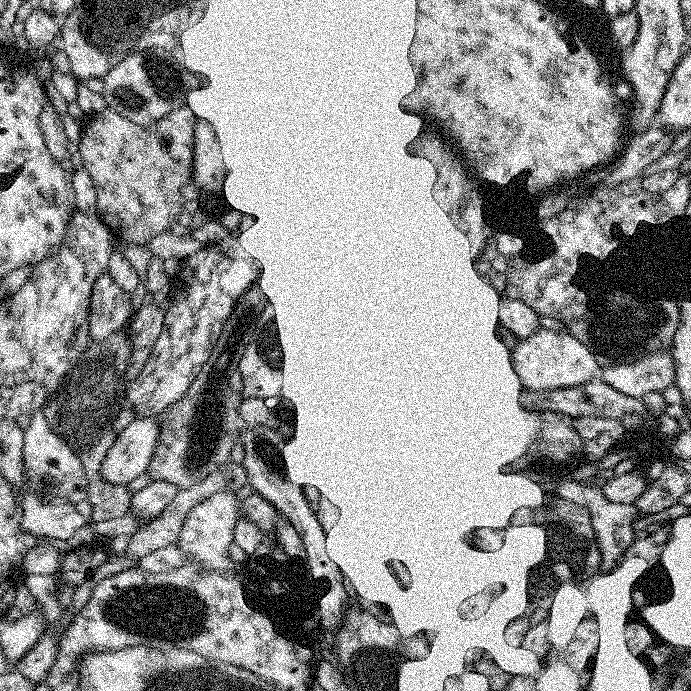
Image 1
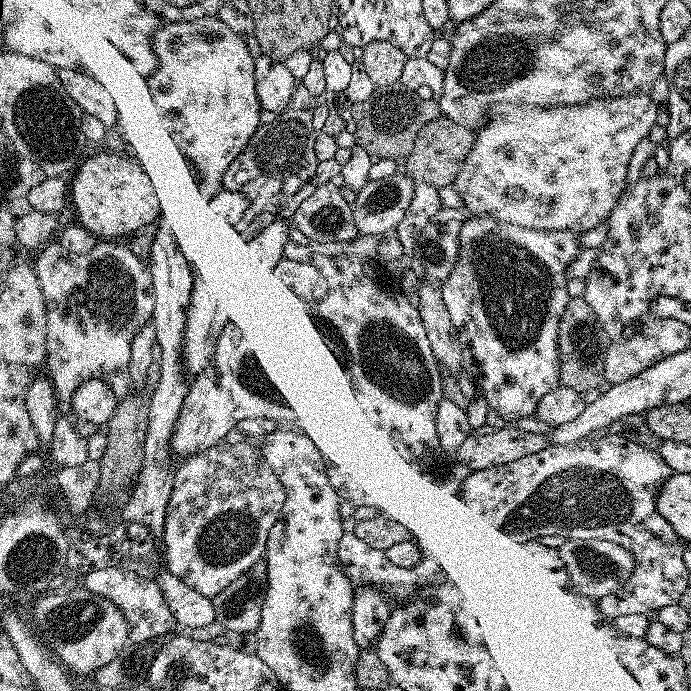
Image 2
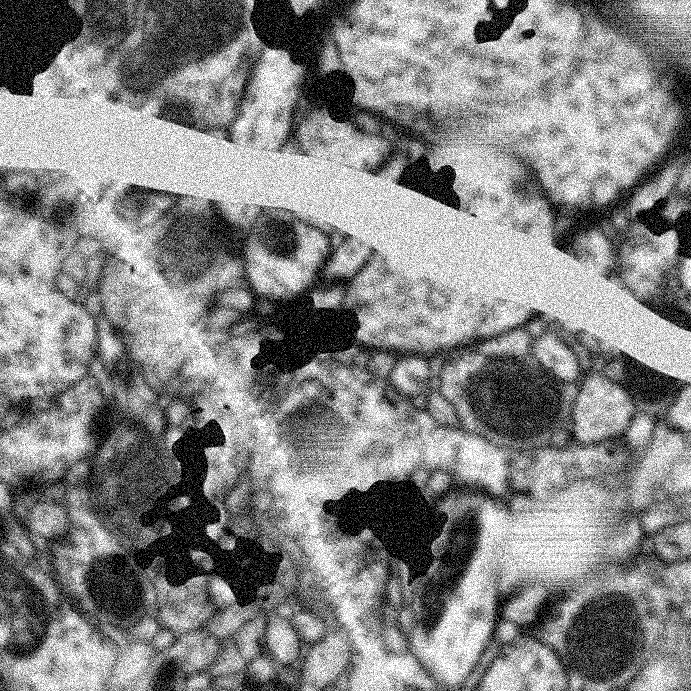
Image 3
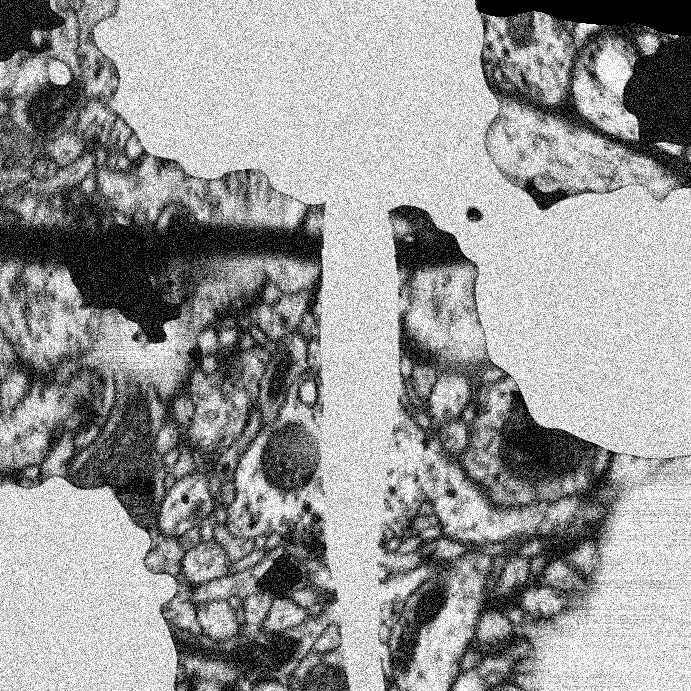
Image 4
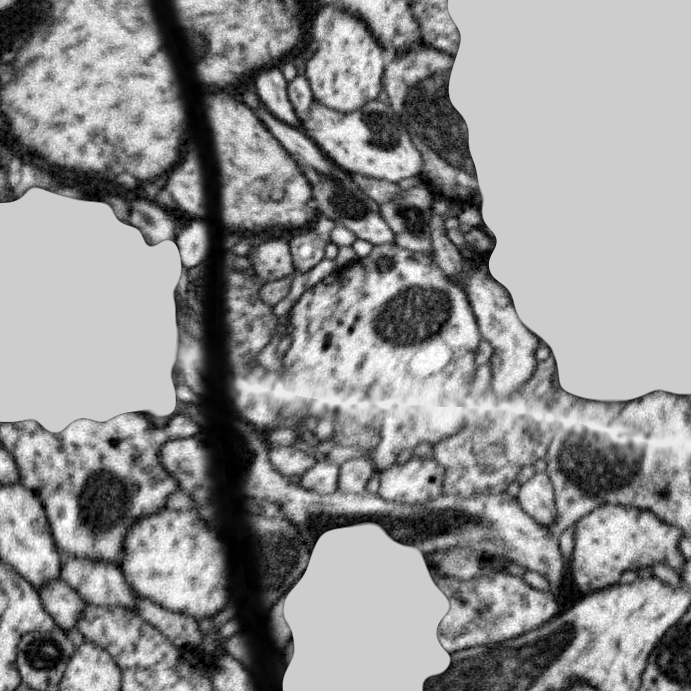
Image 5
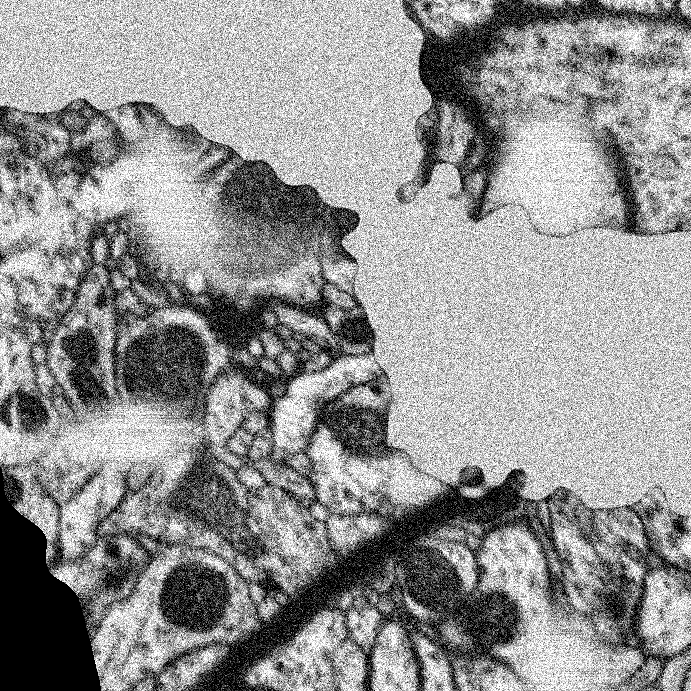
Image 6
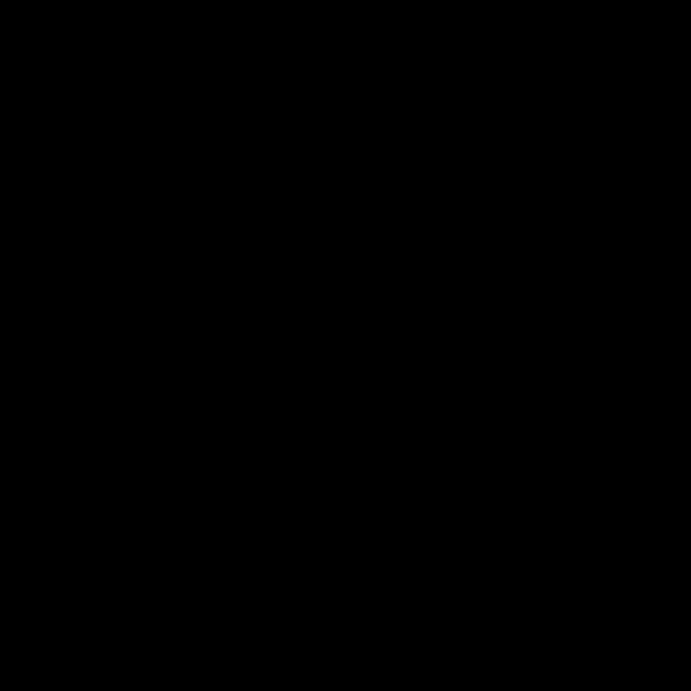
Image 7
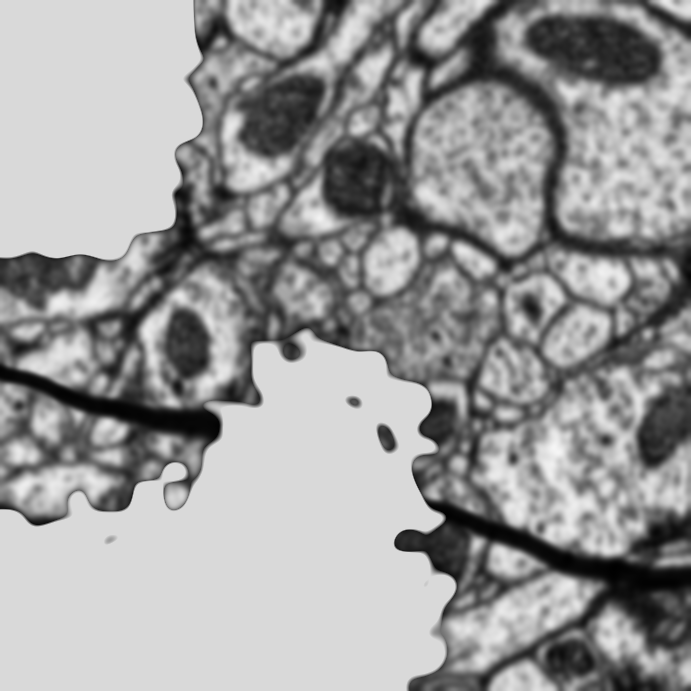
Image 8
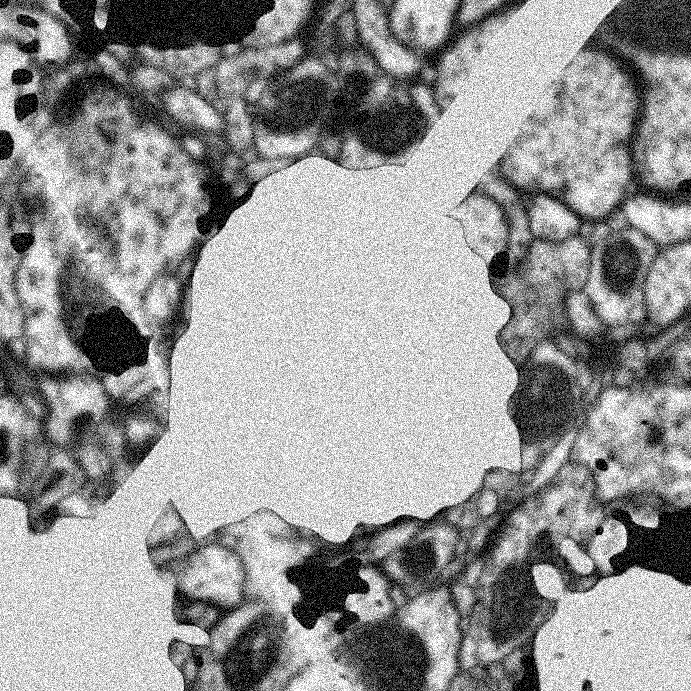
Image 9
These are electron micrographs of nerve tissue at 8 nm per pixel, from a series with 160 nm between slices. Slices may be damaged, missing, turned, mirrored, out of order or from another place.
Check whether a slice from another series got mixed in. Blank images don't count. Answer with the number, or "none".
2

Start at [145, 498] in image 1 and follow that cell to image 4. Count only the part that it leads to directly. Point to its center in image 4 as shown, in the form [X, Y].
[203, 563]

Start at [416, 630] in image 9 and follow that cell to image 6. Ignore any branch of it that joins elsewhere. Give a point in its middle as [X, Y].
[513, 628]

